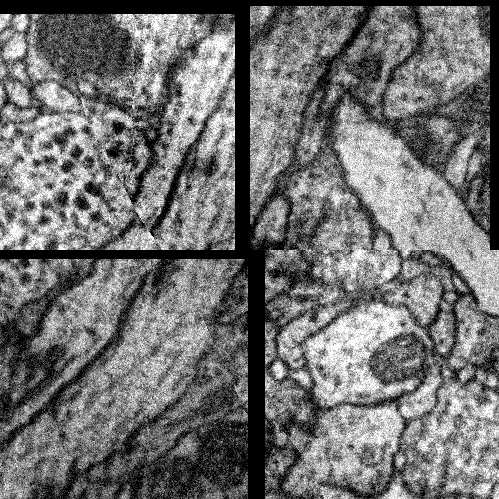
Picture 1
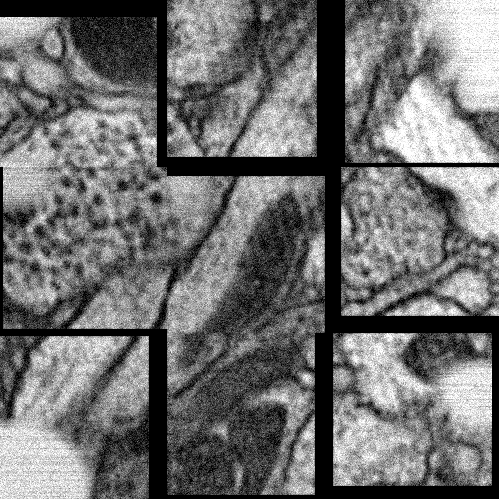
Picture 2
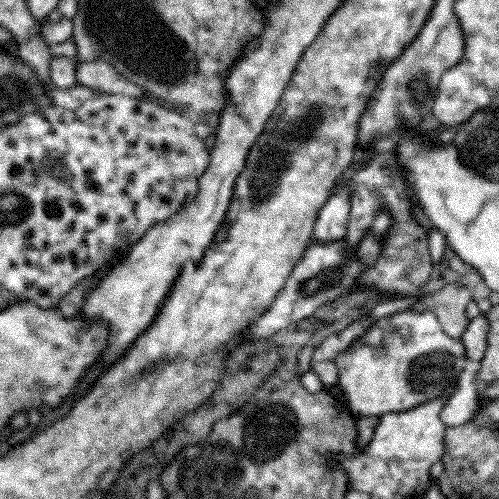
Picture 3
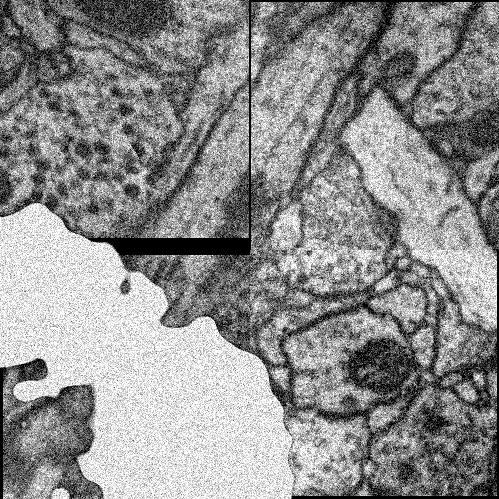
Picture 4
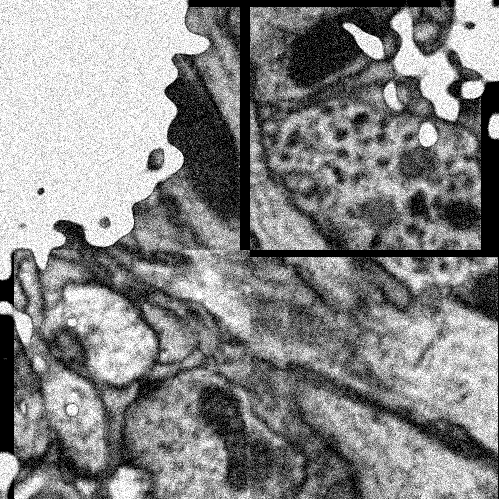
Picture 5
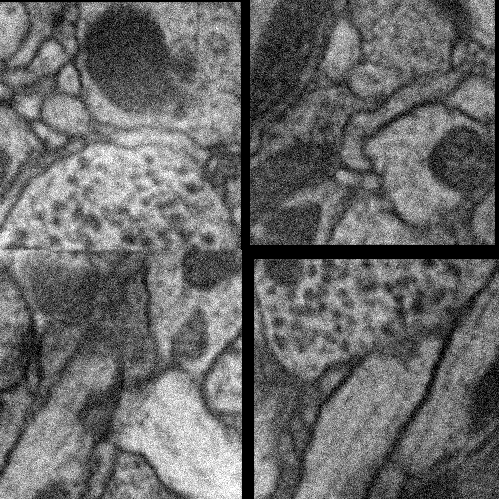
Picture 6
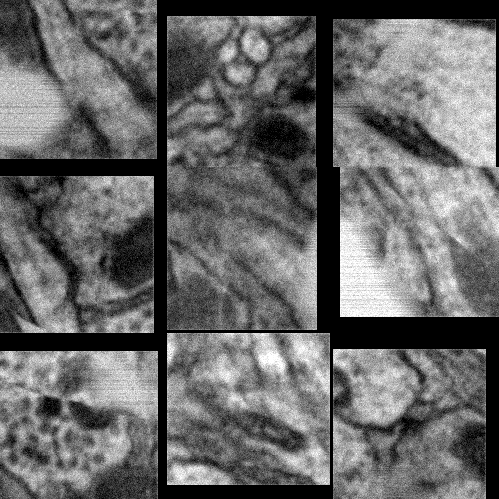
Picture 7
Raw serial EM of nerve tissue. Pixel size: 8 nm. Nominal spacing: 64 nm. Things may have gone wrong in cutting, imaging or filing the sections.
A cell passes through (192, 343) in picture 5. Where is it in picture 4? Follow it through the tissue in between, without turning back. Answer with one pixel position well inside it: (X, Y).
(271, 338)

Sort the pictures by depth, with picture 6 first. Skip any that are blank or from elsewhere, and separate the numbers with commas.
6, 2, 4, 1, 3, 7, 5

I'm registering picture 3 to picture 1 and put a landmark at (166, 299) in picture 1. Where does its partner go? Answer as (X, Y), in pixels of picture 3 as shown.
(206, 282)

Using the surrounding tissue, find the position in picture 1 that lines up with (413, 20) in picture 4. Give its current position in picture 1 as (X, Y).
(381, 13)

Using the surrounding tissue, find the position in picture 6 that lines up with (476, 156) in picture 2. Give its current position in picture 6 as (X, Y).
(225, 455)

